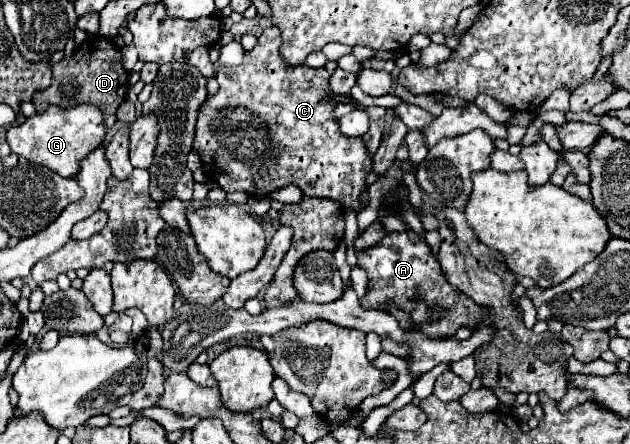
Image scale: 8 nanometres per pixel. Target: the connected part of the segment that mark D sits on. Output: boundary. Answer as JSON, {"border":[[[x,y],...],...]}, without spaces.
{"border":[[[105,37],[87,39],[71,57],[65,57],[63,61],[55,63],[51,85],[45,91],[37,91],[33,95],[33,105],[35,105],[37,113],[47,111],[49,105],[73,107],[73,105],[81,105],[81,103],[93,103],[103,113],[105,129],[111,129],[115,125],[115,111],[125,101],[129,89],[128,72],[122,66],[121,52],[111,43],[113,41],[105,39]]]}

